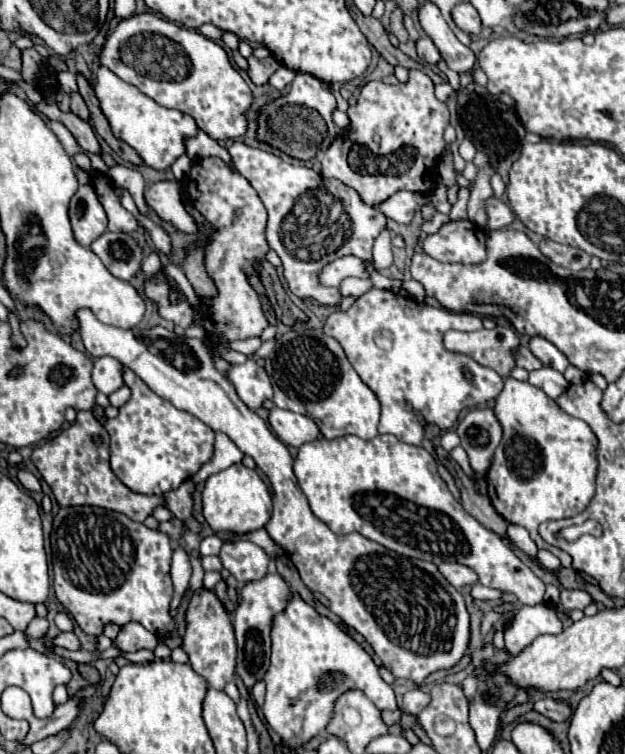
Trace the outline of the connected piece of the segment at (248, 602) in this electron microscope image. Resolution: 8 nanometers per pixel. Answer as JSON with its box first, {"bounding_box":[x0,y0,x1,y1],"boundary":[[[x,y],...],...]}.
{"bounding_box":[233,575,289,689],"boundary":[[[265,575],[261,581],[247,583],[241,591],[241,603],[237,605],[233,627],[237,637],[237,665],[235,673],[245,683],[247,689],[251,689],[257,681],[263,679],[269,663],[271,663],[271,627],[273,619],[289,599],[289,585],[281,579],[281,575]]]}

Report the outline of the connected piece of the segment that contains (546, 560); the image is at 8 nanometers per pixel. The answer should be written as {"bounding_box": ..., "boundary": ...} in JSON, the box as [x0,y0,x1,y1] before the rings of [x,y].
{"bounding_box":[537,549,561,571],"boundary":[[[541,549],[539,553],[537,553],[537,559],[549,569],[549,571],[557,571],[559,567],[561,567],[561,563],[559,563],[559,559],[553,555],[553,553],[549,553],[549,551],[545,551],[545,549]]]}

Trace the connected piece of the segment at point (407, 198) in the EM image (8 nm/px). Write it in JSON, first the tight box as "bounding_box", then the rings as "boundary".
{"bounding_box":[379,191,429,223],"boundary":[[[397,191],[387,201],[379,205],[379,209],[385,213],[385,217],[397,221],[397,223],[409,223],[417,211],[429,201],[429,195],[419,195],[411,191]]]}

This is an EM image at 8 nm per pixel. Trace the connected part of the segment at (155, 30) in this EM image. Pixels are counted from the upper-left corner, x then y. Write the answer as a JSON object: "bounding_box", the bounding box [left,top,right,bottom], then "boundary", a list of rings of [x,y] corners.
{"bounding_box":[99,13,253,141],"boundary":[[[151,13],[123,19],[107,37],[99,63],[123,81],[135,85],[155,103],[189,113],[201,131],[215,141],[237,139],[245,133],[245,109],[253,95],[243,77],[233,69],[223,47]]]}

